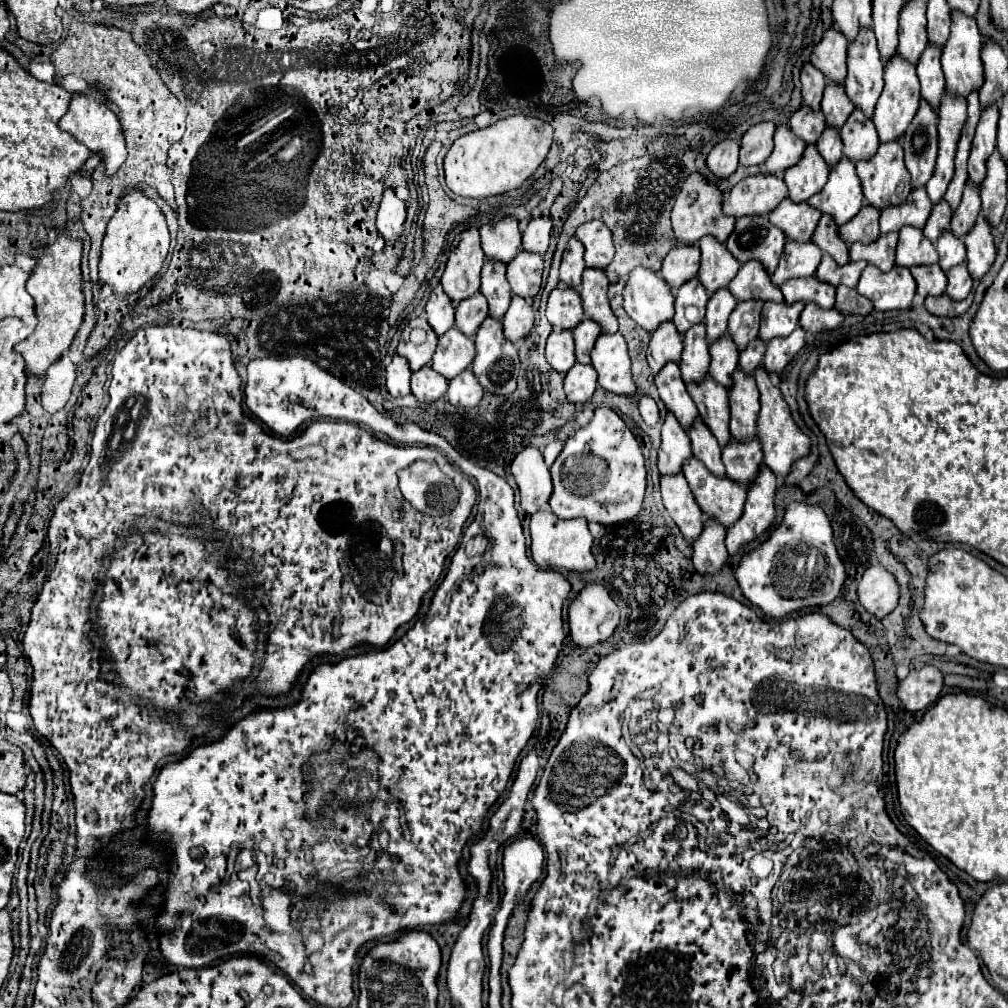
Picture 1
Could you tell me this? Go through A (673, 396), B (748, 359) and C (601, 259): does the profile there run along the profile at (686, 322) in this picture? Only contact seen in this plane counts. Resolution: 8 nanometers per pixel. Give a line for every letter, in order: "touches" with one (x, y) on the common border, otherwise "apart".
A: apart
B: apart
C: apart

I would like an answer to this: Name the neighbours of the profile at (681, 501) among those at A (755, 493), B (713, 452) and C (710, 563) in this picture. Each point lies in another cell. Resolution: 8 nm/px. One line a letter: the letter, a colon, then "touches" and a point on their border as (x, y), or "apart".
A: apart
B: apart
C: touches (701, 531)

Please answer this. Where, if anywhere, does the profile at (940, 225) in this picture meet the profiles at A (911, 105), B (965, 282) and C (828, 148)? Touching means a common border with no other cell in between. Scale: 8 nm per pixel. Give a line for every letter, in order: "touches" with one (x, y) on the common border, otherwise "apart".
A: apart
B: apart
C: apart

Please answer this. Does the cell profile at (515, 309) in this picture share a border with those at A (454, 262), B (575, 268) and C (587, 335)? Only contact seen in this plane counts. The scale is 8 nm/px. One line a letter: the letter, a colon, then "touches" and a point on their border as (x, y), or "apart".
A: apart
B: apart
C: apart

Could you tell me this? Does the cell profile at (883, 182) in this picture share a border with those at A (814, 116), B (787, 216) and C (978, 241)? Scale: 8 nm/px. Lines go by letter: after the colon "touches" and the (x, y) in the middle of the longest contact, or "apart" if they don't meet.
A: apart
B: apart
C: apart

